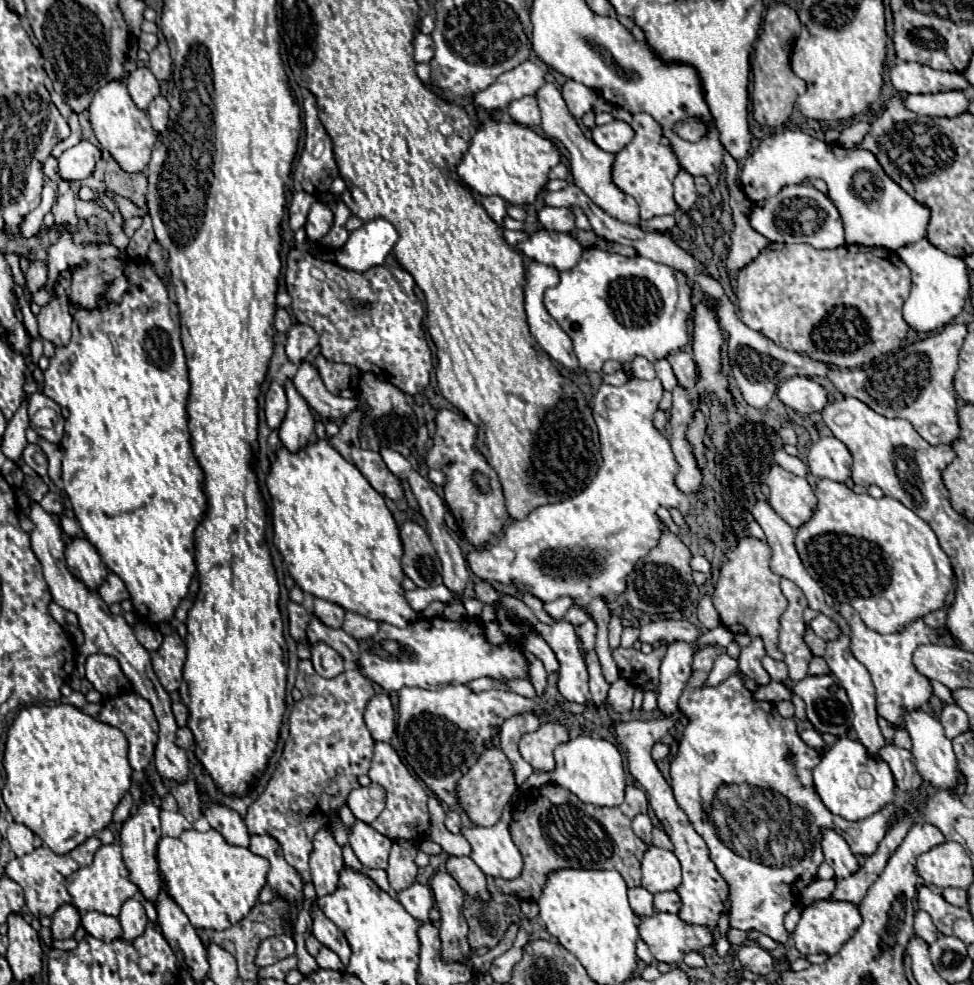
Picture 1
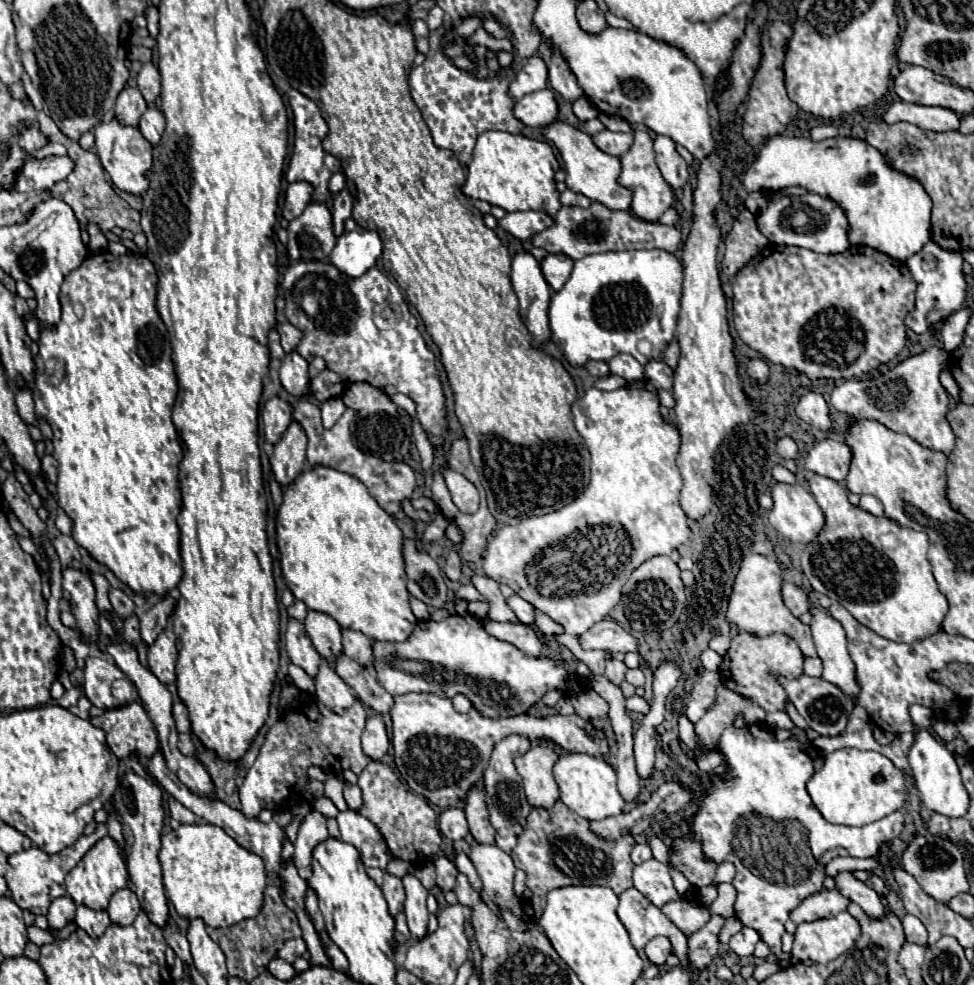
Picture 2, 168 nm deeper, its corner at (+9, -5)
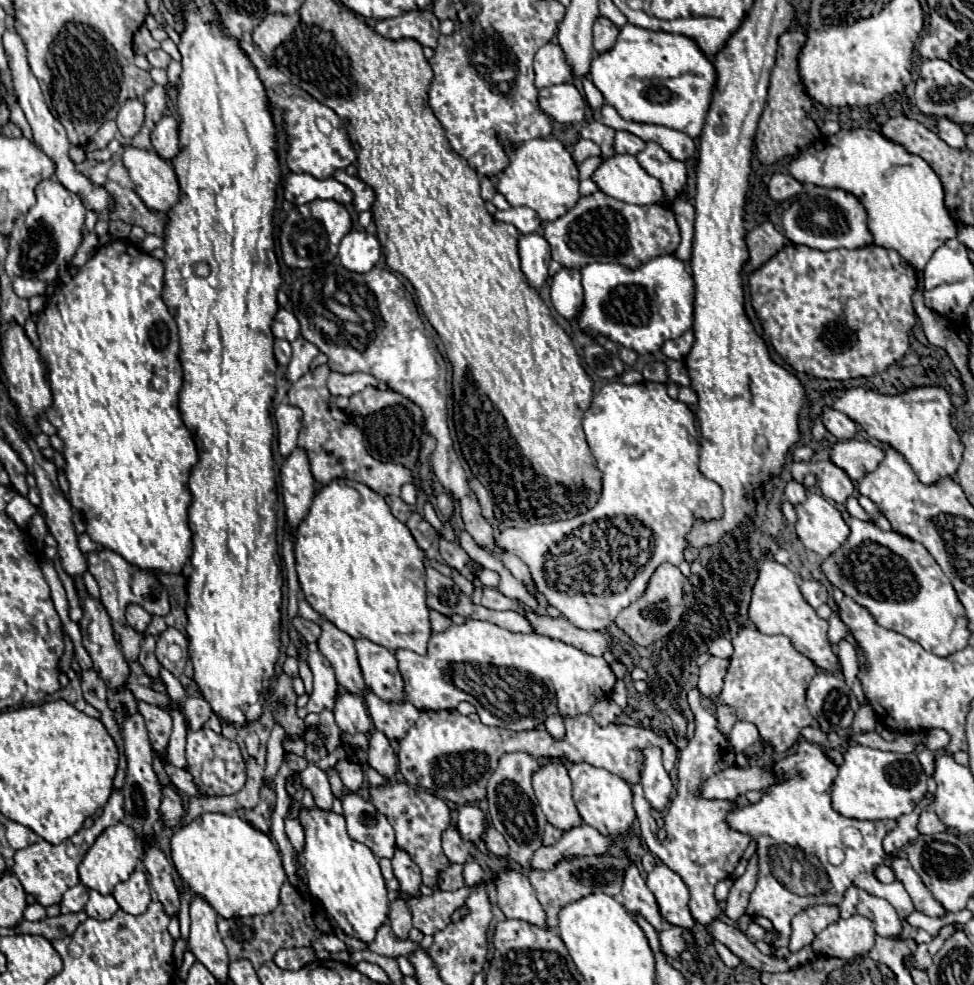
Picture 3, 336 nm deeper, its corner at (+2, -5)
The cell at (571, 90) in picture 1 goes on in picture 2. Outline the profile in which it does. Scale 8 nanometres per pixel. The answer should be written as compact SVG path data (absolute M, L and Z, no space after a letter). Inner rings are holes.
M553 52L553 60L549 66L549 84L557 94L561 94L563 100L571 104L583 96L583 90L579 90L575 76L571 74L571 70L567 70L567 62L563 62L563 58L559 58L557 52Z

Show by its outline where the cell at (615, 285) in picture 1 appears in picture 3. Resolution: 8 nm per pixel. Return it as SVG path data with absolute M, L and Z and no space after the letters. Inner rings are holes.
M660 256L638 270L628 270L618 264L590 264L582 268L584 306L578 316L578 326L586 334L604 334L614 342L634 350L636 354L654 354L670 338L682 336L692 328L692 304L694 304L694 280L686 270L686 264L672 256Z

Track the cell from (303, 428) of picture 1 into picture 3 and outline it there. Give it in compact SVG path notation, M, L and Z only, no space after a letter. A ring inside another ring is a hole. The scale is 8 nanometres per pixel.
M296 448L282 466L282 496L286 504L286 522L292 530L306 518L312 498L316 494L316 484L310 474L310 464L306 452Z

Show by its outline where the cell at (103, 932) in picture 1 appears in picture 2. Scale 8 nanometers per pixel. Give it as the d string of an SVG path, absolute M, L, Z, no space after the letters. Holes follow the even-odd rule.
M79 906L75 924L81 930L85 930L91 938L99 938L111 926L111 920L109 920L107 912L95 912L95 910L87 910L87 906Z

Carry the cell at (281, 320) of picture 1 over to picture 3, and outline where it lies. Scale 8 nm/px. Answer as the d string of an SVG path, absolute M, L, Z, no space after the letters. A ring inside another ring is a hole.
M276 340L276 342L274 342L274 356L276 356L278 364L286 366L286 364L290 362L290 354L292 354L290 342L286 342L286 340Z

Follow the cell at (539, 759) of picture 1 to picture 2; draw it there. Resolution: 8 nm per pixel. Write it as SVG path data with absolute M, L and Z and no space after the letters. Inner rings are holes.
M543 742L531 746L523 756L515 758L515 768L523 778L523 788L531 806L553 806L559 798L551 772L557 758L557 752Z

